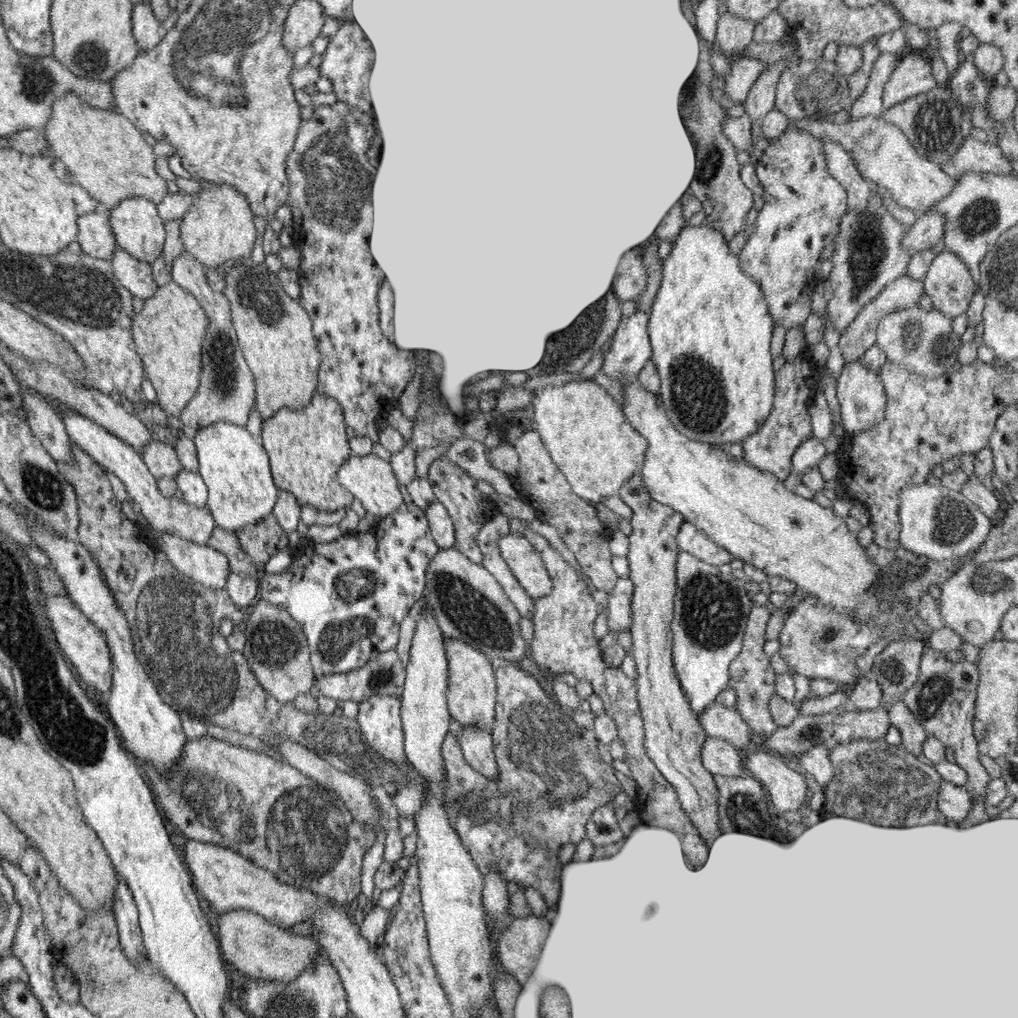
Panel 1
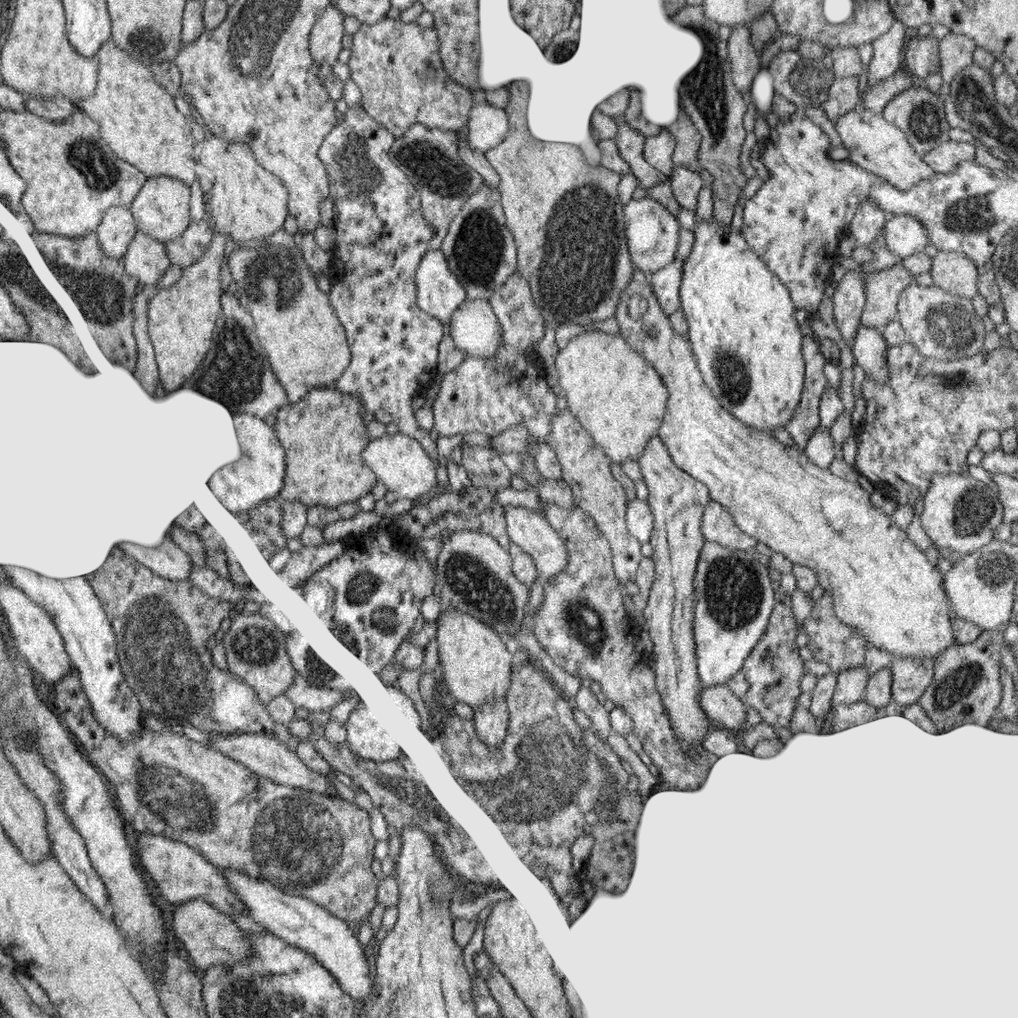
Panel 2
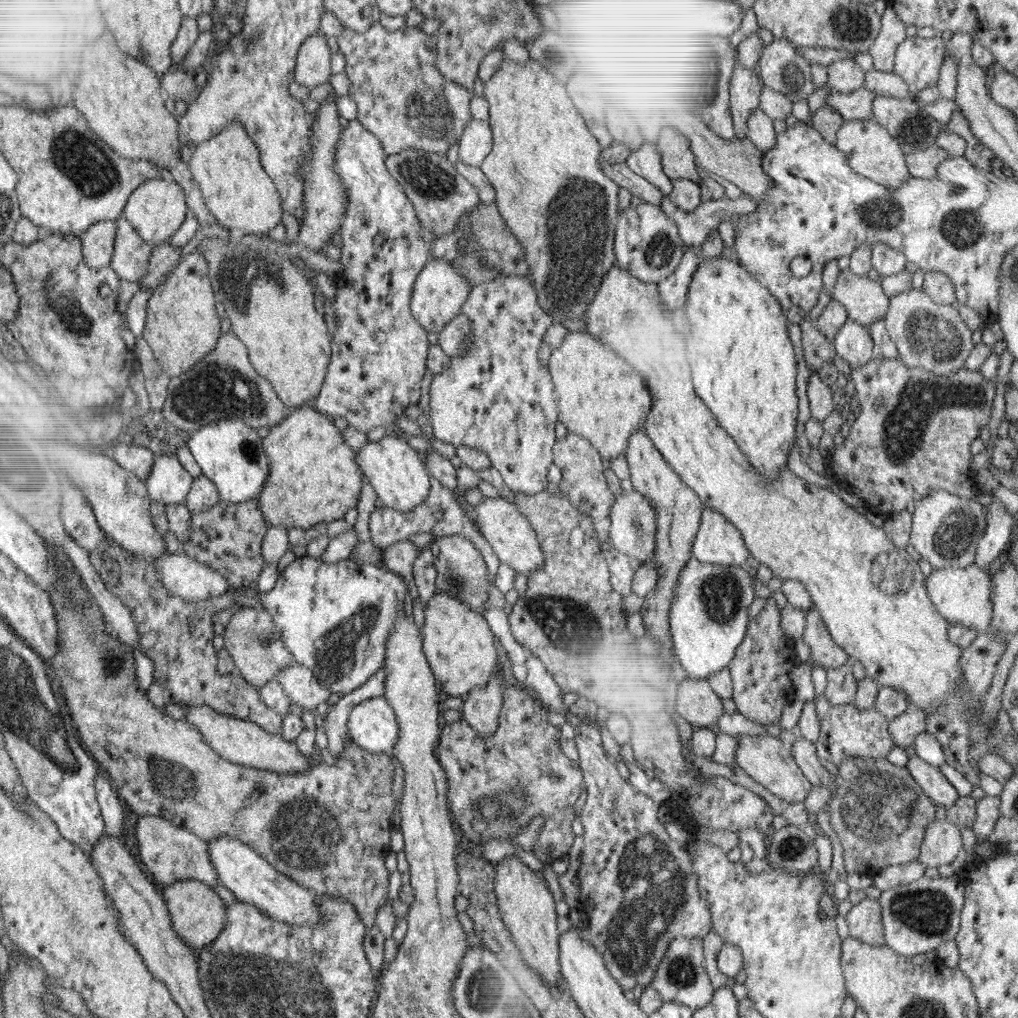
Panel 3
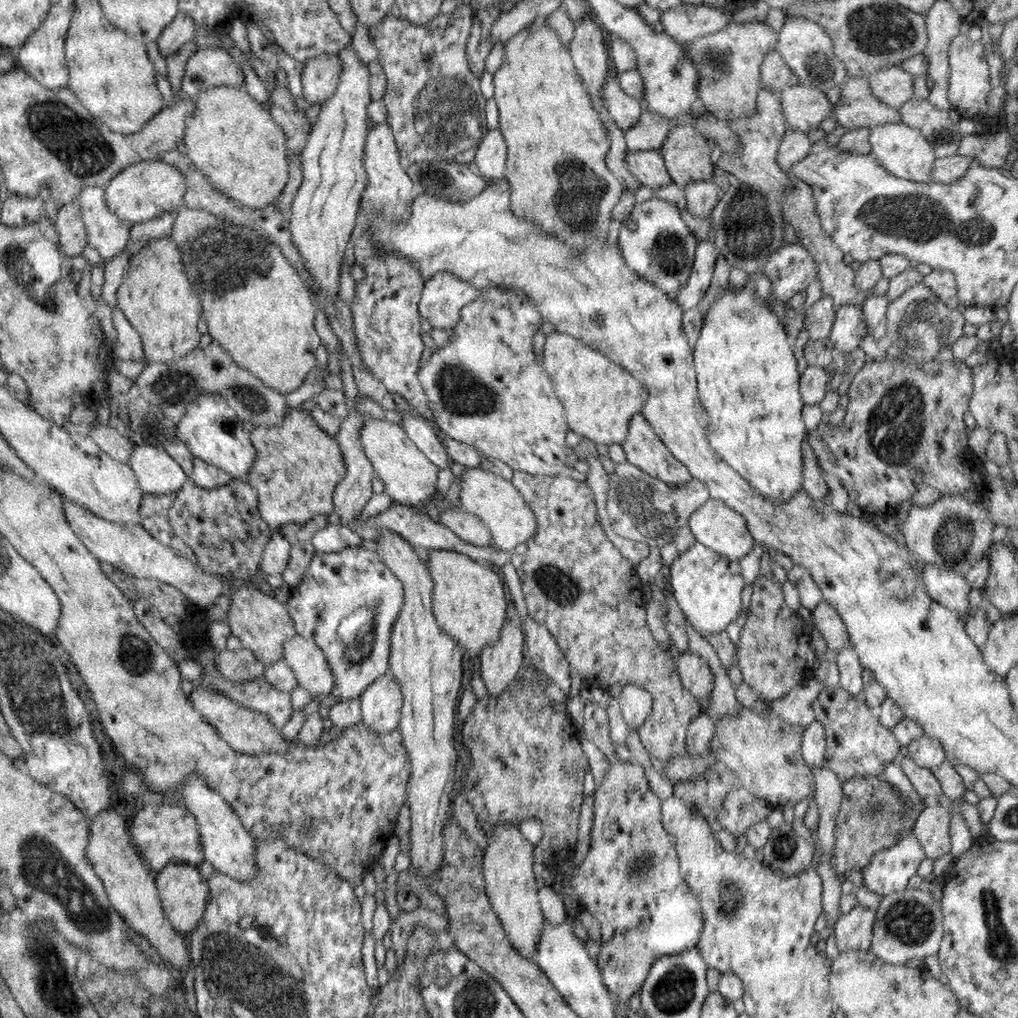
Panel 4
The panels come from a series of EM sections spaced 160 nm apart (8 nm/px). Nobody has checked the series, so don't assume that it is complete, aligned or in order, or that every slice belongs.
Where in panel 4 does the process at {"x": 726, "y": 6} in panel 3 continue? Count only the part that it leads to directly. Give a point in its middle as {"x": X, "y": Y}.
{"x": 686, "y": 23}

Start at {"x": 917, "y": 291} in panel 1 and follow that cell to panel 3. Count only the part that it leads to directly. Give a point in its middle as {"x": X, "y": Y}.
{"x": 865, "y": 301}

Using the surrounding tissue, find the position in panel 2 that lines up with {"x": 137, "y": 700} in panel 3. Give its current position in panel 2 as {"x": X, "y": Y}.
{"x": 127, "y": 708}

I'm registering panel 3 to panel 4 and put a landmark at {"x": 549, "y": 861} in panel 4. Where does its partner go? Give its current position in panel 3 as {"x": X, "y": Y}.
{"x": 550, "y": 852}

